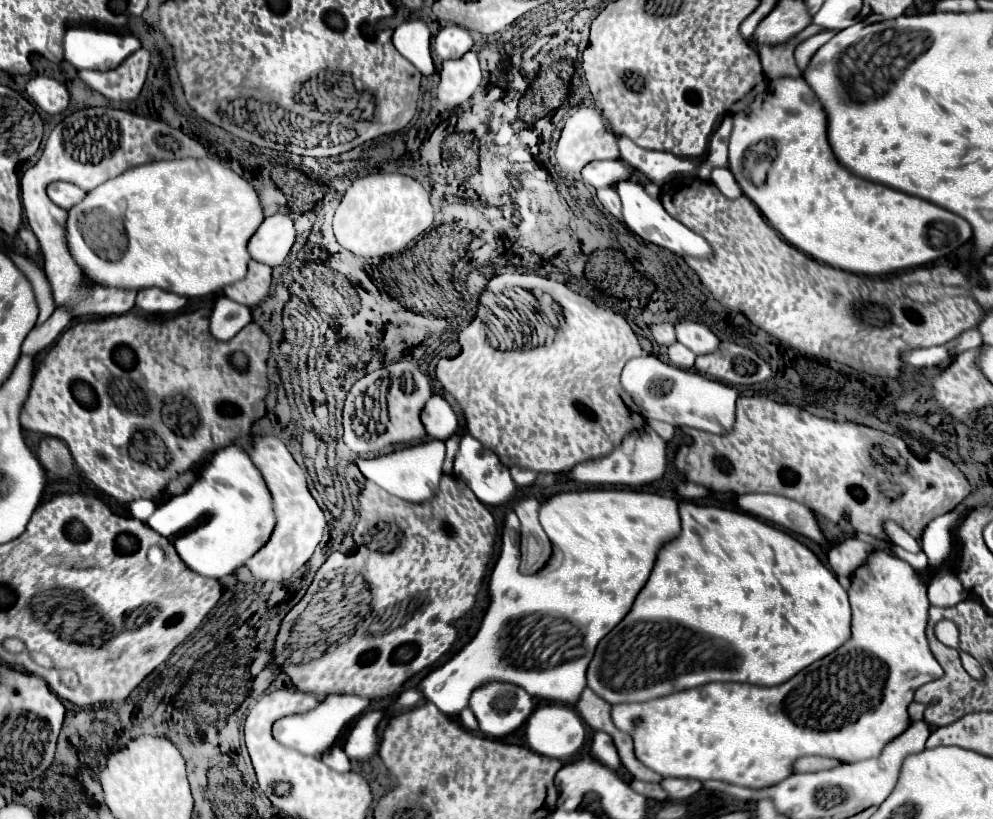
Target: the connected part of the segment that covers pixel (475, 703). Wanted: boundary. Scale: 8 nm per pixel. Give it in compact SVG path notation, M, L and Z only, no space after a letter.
M494 682L472 694L470 710L480 724L480 732L500 740L526 722L534 710L534 700L516 686Z

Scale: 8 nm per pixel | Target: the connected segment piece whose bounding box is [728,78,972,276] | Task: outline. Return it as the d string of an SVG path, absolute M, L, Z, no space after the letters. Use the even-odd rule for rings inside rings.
M778 78L770 82L768 90L760 94L746 112L734 114L728 162L728 168L742 192L760 208L760 212L784 236L786 242L814 260L852 274L876 276L916 268L950 254L972 238L972 226L958 214L922 198L852 176L844 166L840 166L826 140L826 114L802 78ZM752 138L764 138L776 146L776 158L768 166L762 184L754 184L746 164L736 158L736 154L748 154L748 150L752 150Z

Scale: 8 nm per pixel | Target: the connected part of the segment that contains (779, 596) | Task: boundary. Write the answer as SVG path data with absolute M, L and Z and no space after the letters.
M682 502L680 518L680 536L660 548L654 570L636 596L630 612L600 640L586 674L590 690L586 688L576 702L576 712L584 722L588 722L590 728L608 732L618 750L632 750L632 736L612 726L610 704L646 702L708 682L776 686L838 650L850 636L852 608L848 592L816 554L796 538L748 514L714 506Z

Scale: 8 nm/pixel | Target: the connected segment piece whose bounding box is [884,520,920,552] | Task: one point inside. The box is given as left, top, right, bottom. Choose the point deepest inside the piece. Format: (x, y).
(896, 534)

